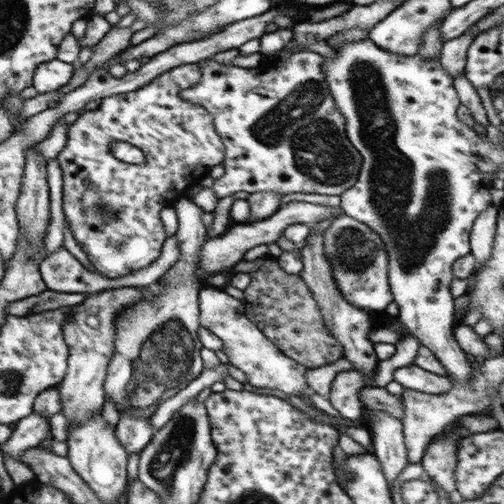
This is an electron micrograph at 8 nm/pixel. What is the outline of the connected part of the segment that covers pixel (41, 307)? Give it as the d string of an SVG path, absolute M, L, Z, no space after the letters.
M46 289L40 294L23 298L14 302L9 302L5 306L8 315L23 317L52 310L61 306L73 307L86 300L89 293L54 292Z

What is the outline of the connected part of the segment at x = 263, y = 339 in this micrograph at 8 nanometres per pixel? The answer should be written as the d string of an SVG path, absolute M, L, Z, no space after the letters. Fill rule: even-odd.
M204 285L199 292L199 323L210 330L224 344L224 353L230 364L242 370L248 383L260 389L278 389L292 396L308 388L308 370L298 359L288 358L268 339L245 314L243 301L236 299L225 290Z

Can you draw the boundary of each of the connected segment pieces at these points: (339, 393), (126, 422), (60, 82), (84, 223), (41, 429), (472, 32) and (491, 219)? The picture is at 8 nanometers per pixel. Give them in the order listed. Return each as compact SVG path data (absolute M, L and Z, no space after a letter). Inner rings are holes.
M346 370L338 372L328 399L344 419L354 422L362 421L365 415L365 408L359 401L359 390L369 386L369 378L364 377L359 371Z
M126 412L121 413L115 426L115 435L128 455L141 450L150 442L155 430L152 429L148 417L128 417Z
M59 59L44 62L36 67L33 86L39 93L54 92L70 82L73 71L74 65Z
M188 63L177 66L172 70L163 72L160 76L156 76L156 78L153 78L147 85L138 88L138 90L133 90L132 92L124 94L115 94L113 97L101 99L96 109L85 111L68 127L66 146L56 158L63 172L63 213L65 214L65 219L67 220L69 228L72 230L73 237L87 254L88 260L90 260L96 270L100 272L100 275L108 278L118 278L153 263L154 260L160 256L163 242L168 238L164 230L164 225L159 217L161 210L173 206L180 198L187 197L188 189L192 188L194 185L200 184L200 181L205 176L209 176L210 169L213 166L221 165L222 161L225 159L225 147L215 129L213 116L203 106L188 102L181 97L181 92L183 90L192 88L194 85L197 85L200 80L201 66L199 63ZM118 142L128 142L128 144L132 144L132 146L139 148L145 154L144 164L128 164L127 162L118 160L110 150L110 145ZM90 184L94 185L95 189L89 189Z
M34 412L18 421L10 438L1 444L3 456L11 456L20 460L23 450L39 446L40 441L50 431L49 421L49 418L42 417Z
M470 26L464 34L443 44L439 62L453 79L465 72L467 50L476 34L475 26Z
M491 204L474 221L470 233L471 253L477 260L476 271L490 260L492 254L492 243L496 234L497 207Z

